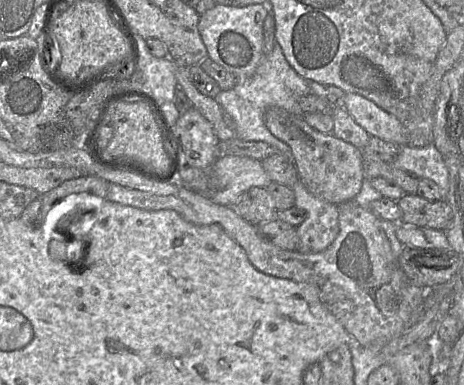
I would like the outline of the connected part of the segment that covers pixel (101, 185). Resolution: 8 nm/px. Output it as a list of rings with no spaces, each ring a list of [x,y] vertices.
[[[87,175],[64,181],[58,187],[47,193],[40,194],[41,218],[44,219],[51,207],[66,196],[73,193],[88,192],[104,199],[108,193],[108,182],[97,176]]]

